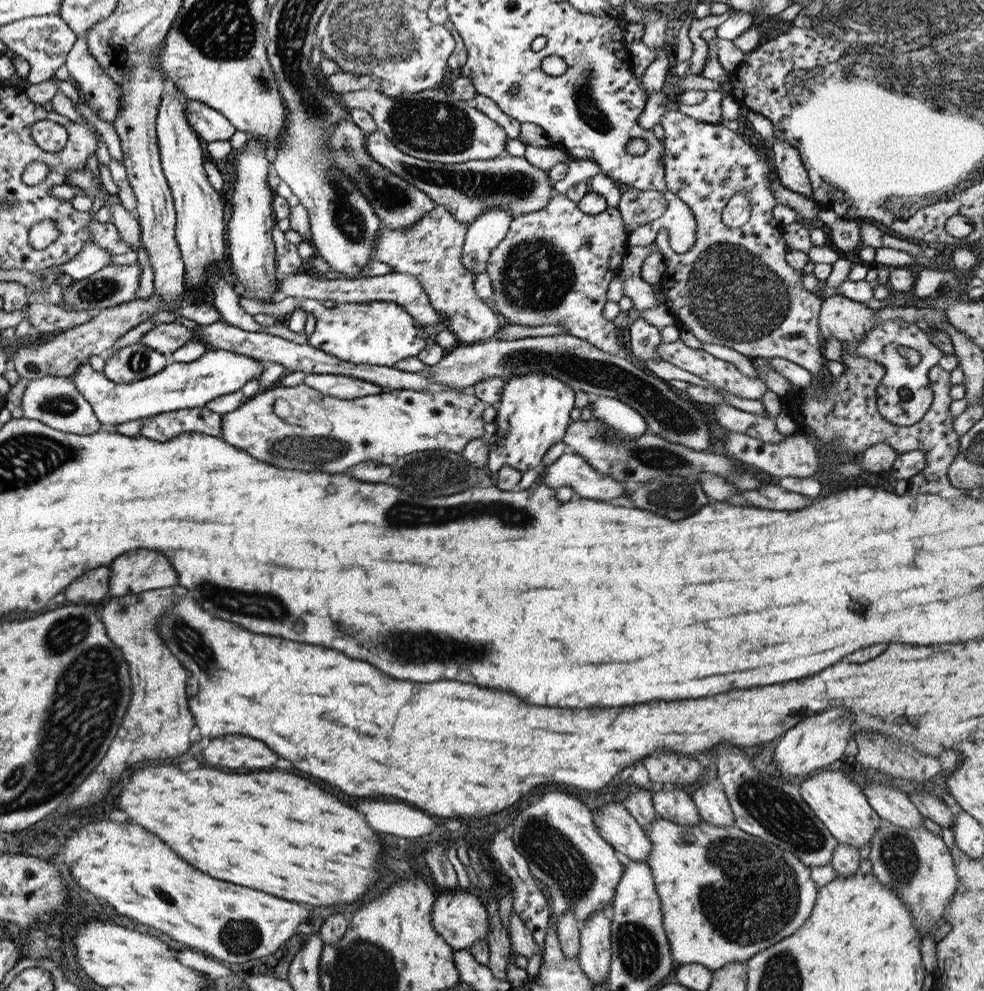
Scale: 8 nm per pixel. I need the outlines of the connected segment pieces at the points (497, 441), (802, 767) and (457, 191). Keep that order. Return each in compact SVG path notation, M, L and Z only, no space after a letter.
M527 373L508 378L503 385L499 406L496 409L494 424L495 431L487 437L488 459L485 466L493 474L500 466L507 465L517 469L521 474L526 470L536 470L548 448L562 440L563 433L568 425L569 412L573 410L574 390L569 388L561 379L545 373Z
M829 708L825 712L813 714L801 722L797 722L793 728L789 728L783 738L777 742L773 750L773 760L777 765L780 776L812 775L817 770L823 770L834 760L837 760L847 746L847 740L851 736L851 718L853 714L845 712L843 708Z
M378 130L366 134L365 151L377 164L391 174L398 176L411 186L429 195L435 206L443 206L455 222L466 227L477 216L487 212L489 208L507 210L511 220L519 214L537 212L547 206L553 192L565 194L565 191L577 182L586 181L599 173L599 165L594 160L569 160L565 177L559 181L551 181L547 172L531 166L523 157L506 154L489 160L467 161L455 164L443 164L419 160L397 150L391 142Z

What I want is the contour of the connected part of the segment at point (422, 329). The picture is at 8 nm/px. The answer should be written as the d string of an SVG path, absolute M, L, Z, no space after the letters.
M241 297L238 305L245 314L268 314L277 316L291 314L300 306L304 316L310 314L315 321L307 342L310 346L326 354L335 356L353 364L393 367L401 358L417 357L425 346L435 345L435 336L448 326L444 314L439 313L437 320L430 325L414 324L409 313L396 302L367 301L366 303L336 303L333 308L325 308L322 301L308 298L284 298L279 302L260 301Z

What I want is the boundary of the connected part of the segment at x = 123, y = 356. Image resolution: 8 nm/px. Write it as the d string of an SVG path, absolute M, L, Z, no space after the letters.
M137 341L135 344L129 344L125 348L117 350L112 355L107 354L104 361L104 367L102 373L113 382L117 384L127 384L136 380L141 380L142 378L147 378L156 372L159 372L167 363L168 357L164 356L155 350L139 344Z

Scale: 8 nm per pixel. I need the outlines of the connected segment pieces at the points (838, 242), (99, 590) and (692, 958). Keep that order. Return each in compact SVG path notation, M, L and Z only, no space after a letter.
M820 211L817 219L823 222L830 234L828 244L832 246L841 255L857 254L861 246L859 234L859 222L856 220L844 220L836 216L833 212Z
M97 568L75 578L65 590L65 598L71 602L95 602L108 593L107 576L109 568Z
M658 817L645 831L650 842L646 865L659 897L662 927L673 961L681 965L702 964L711 972L733 961L745 962L760 950L793 934L809 916L817 888L810 879L810 868L793 854L734 826L719 828L703 820L695 826L681 825Z

